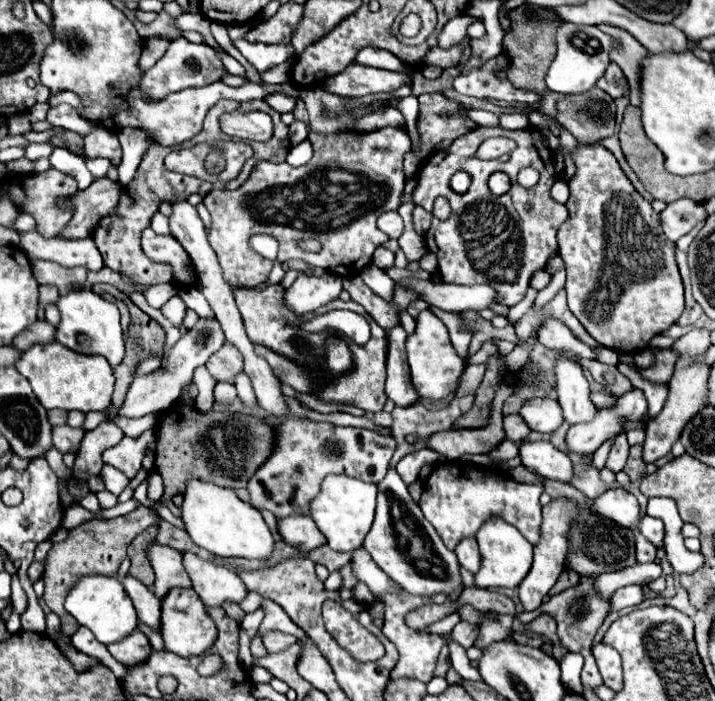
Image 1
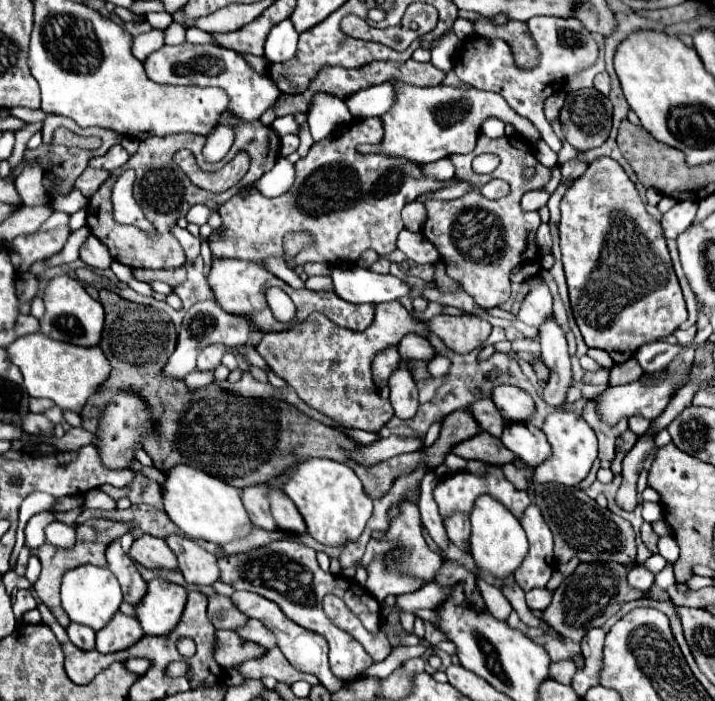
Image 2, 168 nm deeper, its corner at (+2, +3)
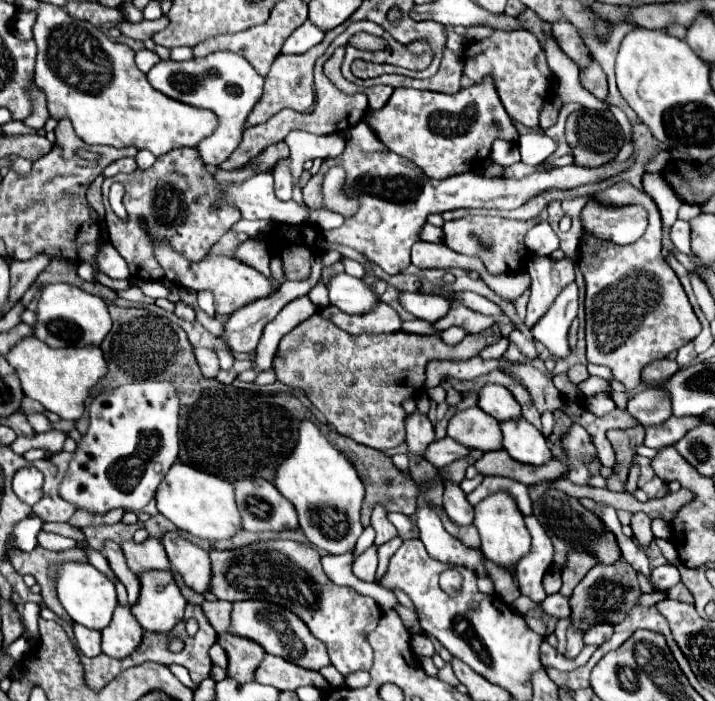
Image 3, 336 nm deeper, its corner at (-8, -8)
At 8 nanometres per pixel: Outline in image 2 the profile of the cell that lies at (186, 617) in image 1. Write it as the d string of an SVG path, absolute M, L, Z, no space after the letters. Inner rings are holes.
M151 581L143 601L137 603L137 619L145 635L169 635L181 621L187 605L187 589L169 581Z

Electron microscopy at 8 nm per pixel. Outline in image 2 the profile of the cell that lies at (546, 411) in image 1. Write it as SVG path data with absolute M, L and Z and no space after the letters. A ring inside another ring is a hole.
M501 385L493 391L493 401L501 415L511 423L525 423L535 411L535 401L531 395L519 387Z

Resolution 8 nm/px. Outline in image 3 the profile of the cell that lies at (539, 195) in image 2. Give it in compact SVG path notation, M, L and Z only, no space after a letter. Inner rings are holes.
M539 222L537 226L533 226L527 236L525 236L525 246L529 252L533 254L543 254L549 256L551 252L555 252L559 248L559 238L553 232L553 228L549 226L549 222Z

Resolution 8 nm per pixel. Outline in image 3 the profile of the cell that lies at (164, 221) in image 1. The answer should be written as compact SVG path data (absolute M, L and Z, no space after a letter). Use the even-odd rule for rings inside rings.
M251 238L247 242L243 242L235 254L235 258L239 258L241 262L253 266L257 272L263 272L263 276L267 276L267 280L271 284L277 284L271 276L271 270L269 270L269 252L267 252L267 244L259 238Z

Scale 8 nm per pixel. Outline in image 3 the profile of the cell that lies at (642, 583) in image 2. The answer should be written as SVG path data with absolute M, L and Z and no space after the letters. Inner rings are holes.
M665 564L665 566L659 566L659 568L651 570L651 578L657 586L667 590L667 588L671 588L679 582L679 570L673 564Z

